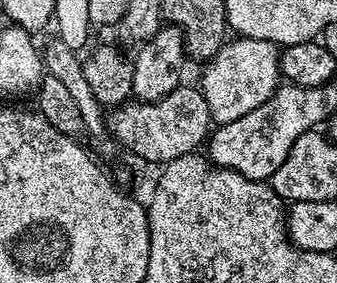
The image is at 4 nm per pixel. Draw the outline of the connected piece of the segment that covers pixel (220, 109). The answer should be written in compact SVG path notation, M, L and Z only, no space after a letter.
M234 38L221 44L212 59L204 64L199 89L207 101L210 120L220 125L239 121L251 109L259 109L267 97L271 97L282 86L281 51L278 44L266 39Z

